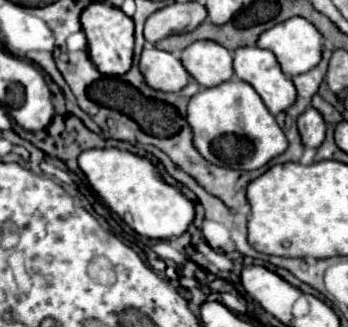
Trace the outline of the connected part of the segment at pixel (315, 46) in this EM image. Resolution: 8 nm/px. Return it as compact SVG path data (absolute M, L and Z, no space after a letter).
M290 18L274 28L266 30L260 40L260 48L276 54L278 64L286 76L296 76L312 70L322 60L322 34L306 18Z

